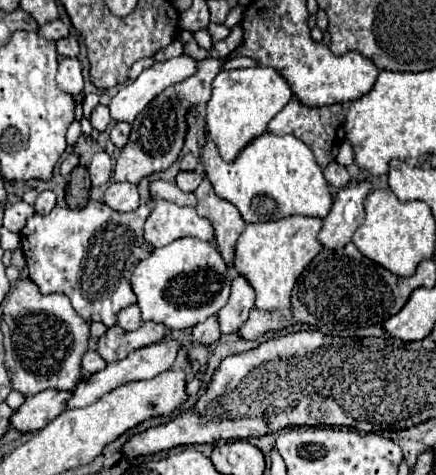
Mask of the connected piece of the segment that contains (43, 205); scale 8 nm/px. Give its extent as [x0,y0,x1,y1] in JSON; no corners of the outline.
[35,190,55,214]

